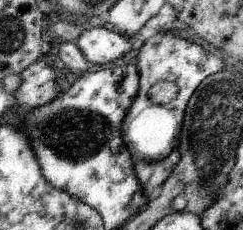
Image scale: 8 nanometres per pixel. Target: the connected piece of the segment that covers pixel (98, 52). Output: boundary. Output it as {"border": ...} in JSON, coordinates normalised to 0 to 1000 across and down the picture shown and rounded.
{"border":[[[424,109],[374,117],[350,130],[313,178],[333,230],[379,283],[440,283],[481,265],[490,248],[531,239],[556,183],[519,165],[506,148],[449,135]]]}

